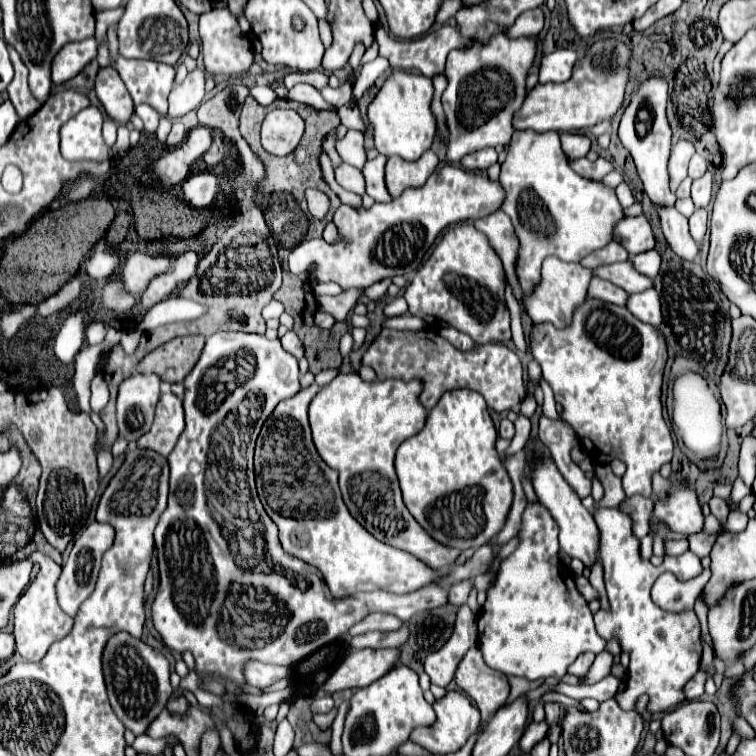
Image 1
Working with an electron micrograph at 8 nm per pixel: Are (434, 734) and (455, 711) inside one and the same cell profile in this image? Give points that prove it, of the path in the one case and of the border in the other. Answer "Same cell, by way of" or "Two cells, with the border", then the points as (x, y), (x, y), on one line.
Same cell, by way of (450, 725)

